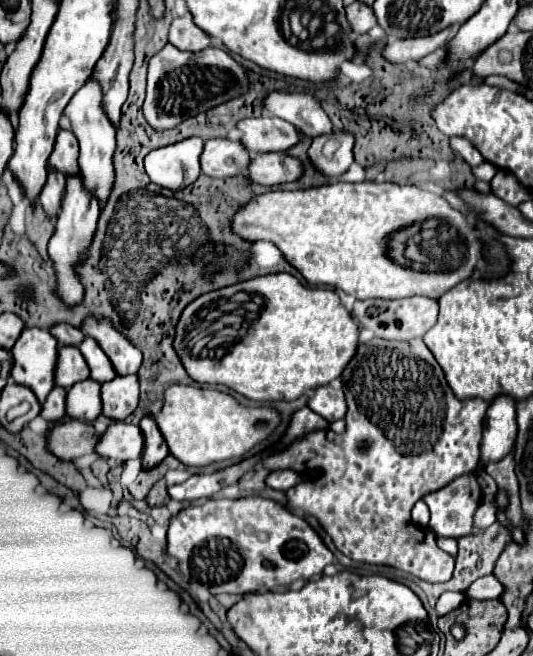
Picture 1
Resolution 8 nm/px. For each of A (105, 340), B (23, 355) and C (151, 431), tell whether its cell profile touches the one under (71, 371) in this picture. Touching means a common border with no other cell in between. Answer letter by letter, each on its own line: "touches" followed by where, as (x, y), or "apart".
A: apart
B: touches (55, 365)
C: apart

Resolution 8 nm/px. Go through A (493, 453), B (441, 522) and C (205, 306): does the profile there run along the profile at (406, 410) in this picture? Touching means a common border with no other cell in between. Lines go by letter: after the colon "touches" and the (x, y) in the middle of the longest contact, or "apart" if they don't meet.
A: touches (482, 432)
B: touches (448, 483)
C: touches (350, 359)

